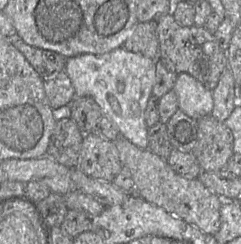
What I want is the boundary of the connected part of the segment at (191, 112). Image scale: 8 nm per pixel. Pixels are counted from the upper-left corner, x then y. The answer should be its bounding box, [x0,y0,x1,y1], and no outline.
[173,74,213,120]

